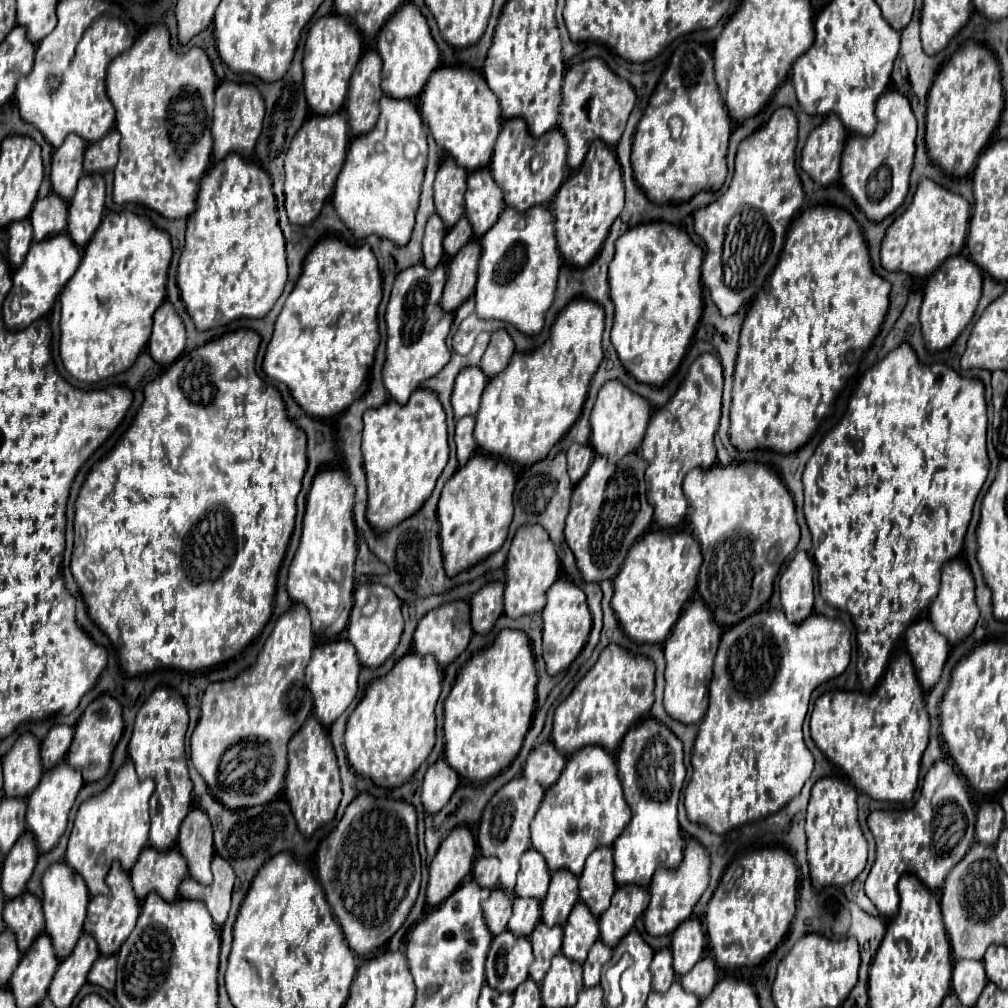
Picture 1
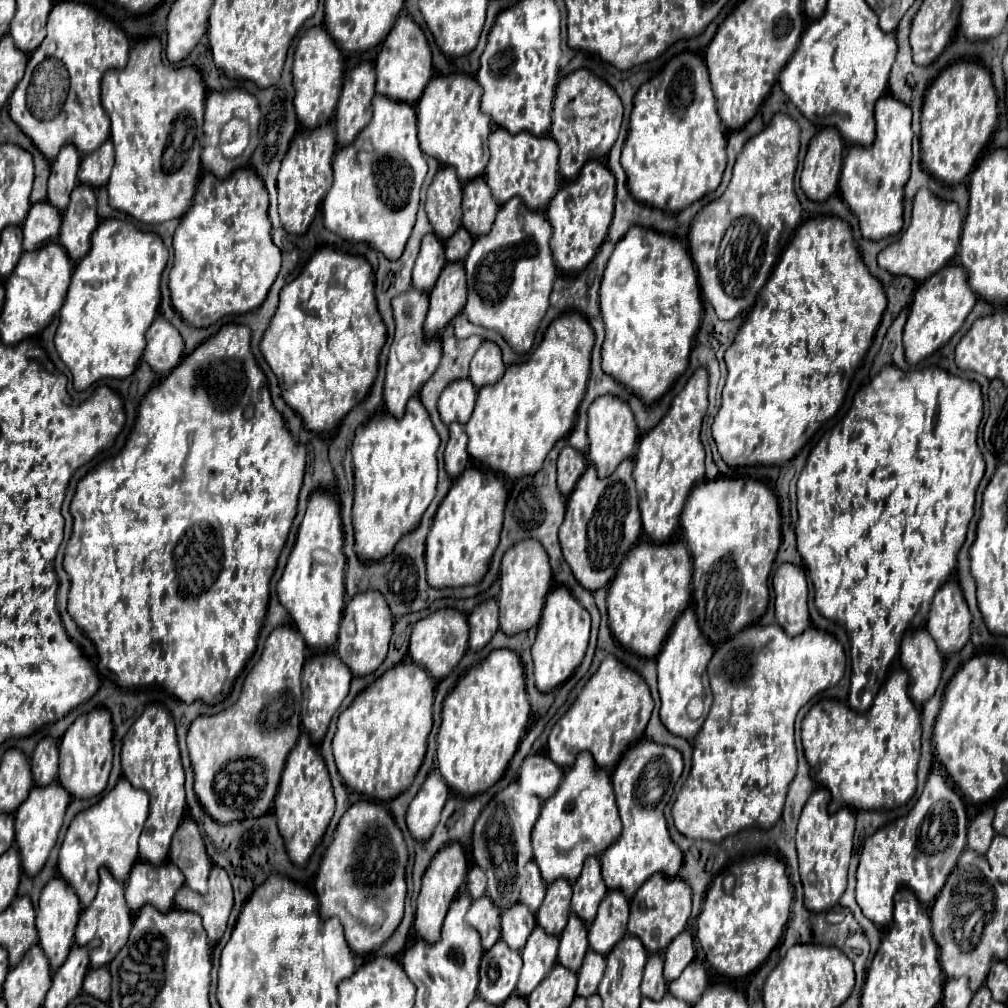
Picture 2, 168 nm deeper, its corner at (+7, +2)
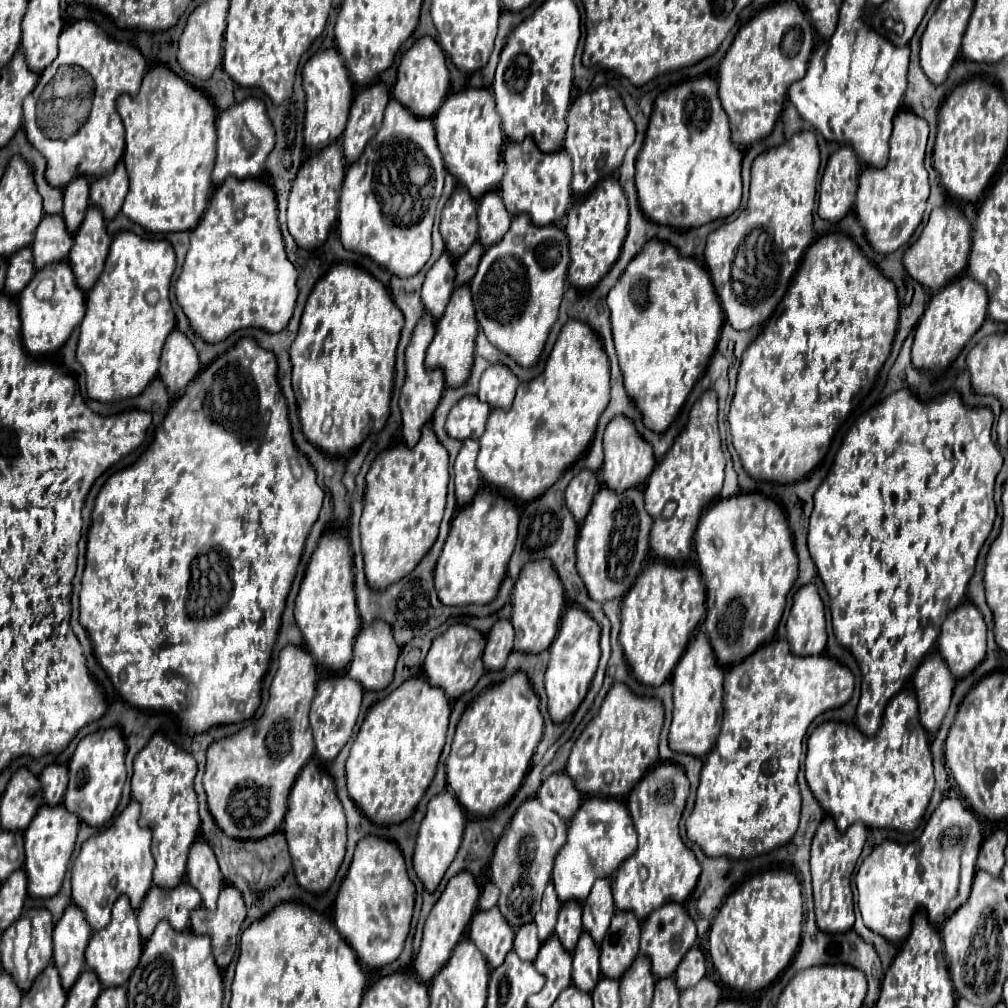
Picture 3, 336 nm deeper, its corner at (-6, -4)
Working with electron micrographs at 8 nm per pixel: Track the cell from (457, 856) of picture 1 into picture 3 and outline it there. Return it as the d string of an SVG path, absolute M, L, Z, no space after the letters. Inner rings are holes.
M462 870L458 872L454 878L450 878L450 882L446 884L446 890L442 892L442 896L438 898L438 902L434 904L428 920L426 920L426 926L424 926L424 938L422 938L422 948L420 948L420 954L414 962L416 966L416 972L420 976L422 982L428 982L432 980L432 976L448 962L450 958L450 952L452 948L456 946L456 942L464 936L466 932L466 926L470 922L470 916L474 912L474 906L476 906L476 900L478 900L478 886L476 886L476 880L474 876L468 872L468 870Z

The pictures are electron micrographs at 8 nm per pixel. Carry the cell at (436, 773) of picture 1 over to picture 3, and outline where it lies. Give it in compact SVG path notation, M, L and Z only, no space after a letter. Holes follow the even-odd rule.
M442 792L436 794L428 806L426 806L426 816L420 824L420 832L418 832L418 840L416 840L416 848L414 848L414 870L418 874L418 878L424 882L426 890L436 890L436 886L440 884L446 868L450 866L450 862L454 860L454 854L462 842L462 832L464 832L464 810L462 806L456 802L456 796L452 792Z

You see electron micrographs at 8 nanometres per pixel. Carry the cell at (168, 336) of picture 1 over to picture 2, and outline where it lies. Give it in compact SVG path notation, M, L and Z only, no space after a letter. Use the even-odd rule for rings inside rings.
M157 316L151 328L147 330L147 346L143 352L143 360L151 366L151 370L159 376L167 376L183 356L183 338L173 324L169 324L163 316Z

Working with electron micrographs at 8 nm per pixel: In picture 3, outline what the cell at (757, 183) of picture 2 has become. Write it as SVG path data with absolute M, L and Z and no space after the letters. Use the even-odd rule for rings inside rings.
M798 132L784 144L762 152L752 164L752 182L750 182L750 198L744 214L736 220L714 230L706 240L706 266L712 276L714 288L718 292L722 310L726 320L734 330L748 330L752 326L764 324L776 304L788 290L788 284L804 256L806 248L814 238L814 198L816 198L816 176L820 168L820 150L816 144L816 136L812 132Z

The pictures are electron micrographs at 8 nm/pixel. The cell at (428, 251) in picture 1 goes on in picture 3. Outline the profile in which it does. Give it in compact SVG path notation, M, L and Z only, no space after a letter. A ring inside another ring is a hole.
M444 252L434 266L428 270L424 286L422 286L422 304L432 316L438 320L444 314L444 308L454 290L454 260L448 252Z

